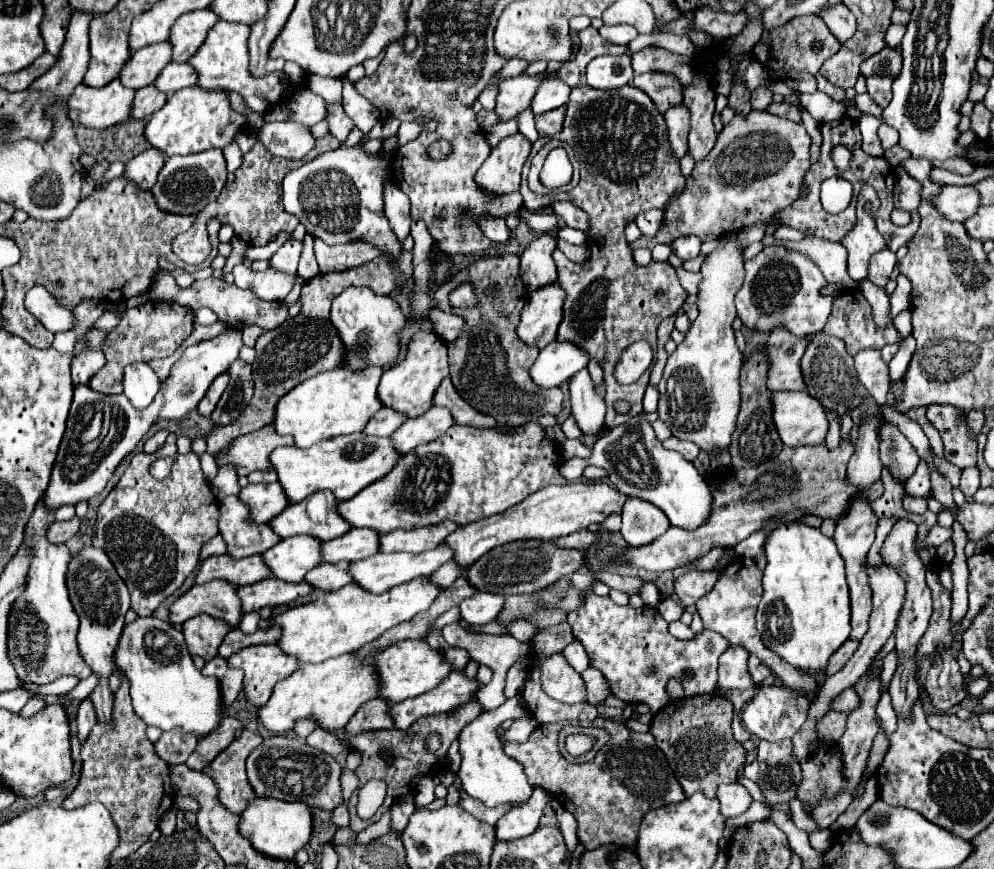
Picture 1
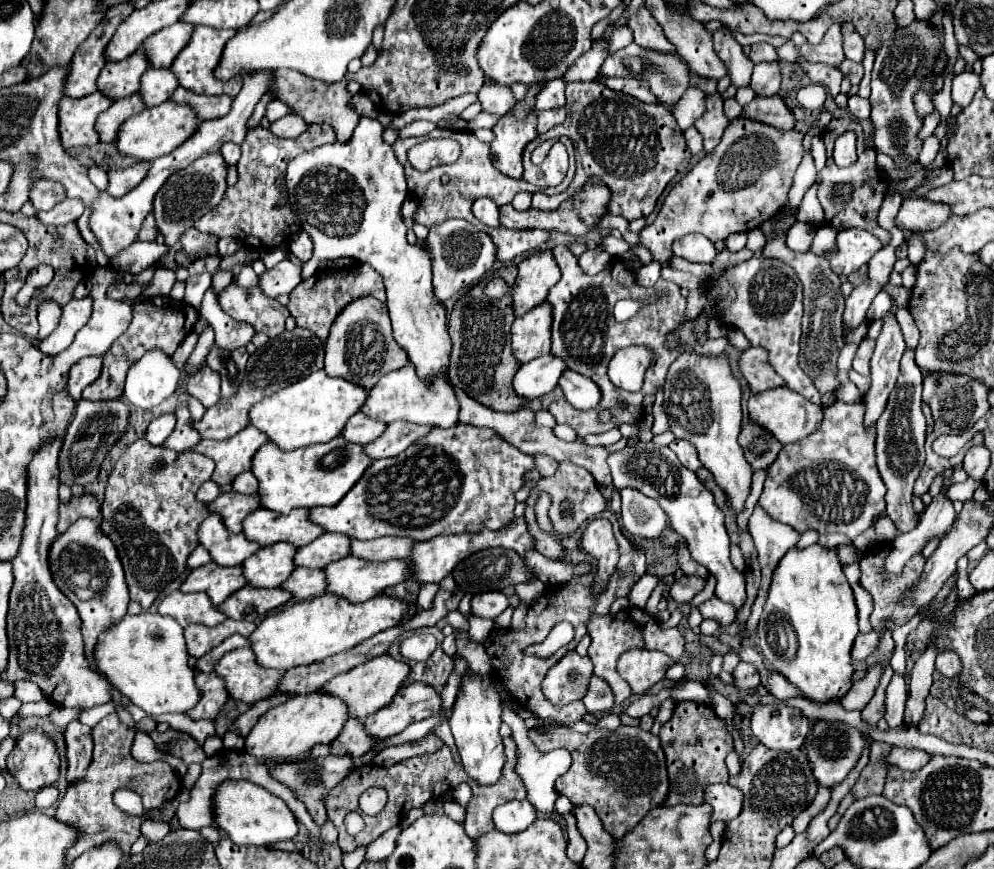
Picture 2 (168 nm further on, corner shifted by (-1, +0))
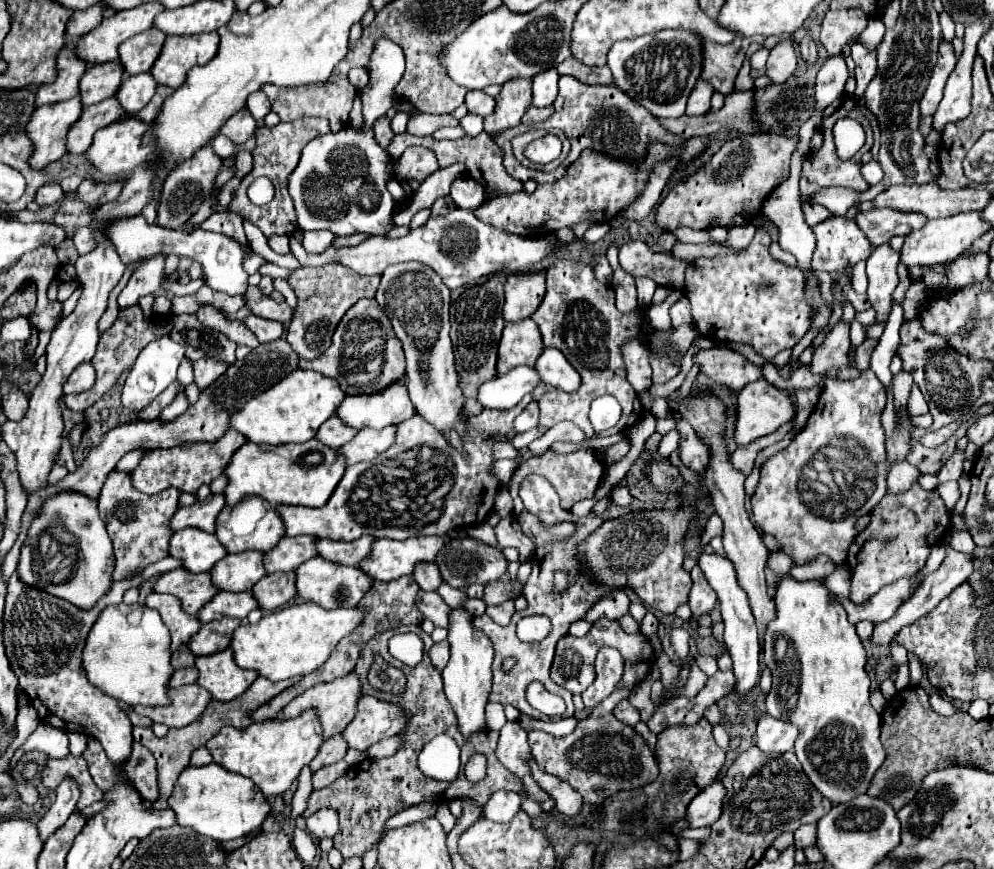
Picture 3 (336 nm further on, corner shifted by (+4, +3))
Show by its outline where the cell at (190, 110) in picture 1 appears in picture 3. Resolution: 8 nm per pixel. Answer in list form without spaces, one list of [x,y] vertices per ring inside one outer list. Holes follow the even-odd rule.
[[[130,118],[126,122],[114,122],[94,134],[92,146],[86,150],[86,158],[102,174],[126,174],[144,164],[154,152],[152,146],[142,146],[142,134],[150,124]]]

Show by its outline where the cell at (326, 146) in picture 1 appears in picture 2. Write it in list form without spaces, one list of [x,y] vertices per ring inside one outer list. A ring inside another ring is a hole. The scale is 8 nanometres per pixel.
[[[261,125],[253,127],[247,133],[247,141],[241,145],[243,155],[237,163],[239,181],[233,187],[227,187],[221,203],[199,221],[195,221],[193,227],[197,231],[215,233],[219,237],[235,237],[239,243],[247,243],[255,249],[287,243],[289,237],[301,227],[295,213],[291,213],[283,185],[287,163],[299,153],[311,151],[325,143],[335,143],[335,133],[329,125],[309,125],[309,129],[297,139],[281,139]]]

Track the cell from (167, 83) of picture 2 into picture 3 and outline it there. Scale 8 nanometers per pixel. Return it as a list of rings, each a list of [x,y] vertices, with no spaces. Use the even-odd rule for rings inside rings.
[[[148,72],[138,74],[138,76],[126,76],[118,88],[116,98],[126,112],[134,114],[150,102],[156,86],[158,84],[154,84],[154,78],[150,78]]]

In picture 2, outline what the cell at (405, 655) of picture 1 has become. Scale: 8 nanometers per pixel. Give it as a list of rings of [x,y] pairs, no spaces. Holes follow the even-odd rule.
[[[383,653],[379,657],[373,657],[357,667],[353,667],[347,673],[341,673],[339,677],[335,677],[333,681],[329,681],[323,691],[341,697],[347,707],[349,707],[349,715],[357,717],[357,719],[365,719],[369,715],[373,715],[375,711],[379,711],[383,705],[389,705],[391,699],[399,693],[399,689],[405,685],[407,677],[411,673],[411,667],[405,661],[397,661],[391,655]]]

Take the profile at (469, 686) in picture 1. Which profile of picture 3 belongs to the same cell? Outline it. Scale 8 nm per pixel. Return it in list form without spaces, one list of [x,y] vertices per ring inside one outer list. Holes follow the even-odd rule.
[[[374,696],[358,698],[354,720],[344,728],[342,736],[354,750],[366,752],[372,744],[398,734],[406,724],[404,710],[390,702],[376,700]]]

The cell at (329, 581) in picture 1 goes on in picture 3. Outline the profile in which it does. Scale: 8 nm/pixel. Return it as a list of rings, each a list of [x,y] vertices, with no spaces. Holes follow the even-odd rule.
[[[294,572],[290,574],[266,574],[252,586],[252,596],[260,610],[276,610],[294,598]]]

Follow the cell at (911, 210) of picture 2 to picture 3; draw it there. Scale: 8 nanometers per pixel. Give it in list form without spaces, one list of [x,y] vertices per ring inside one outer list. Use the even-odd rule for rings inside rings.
[[[868,210],[856,216],[858,228],[872,246],[880,246],[892,236],[906,236],[912,230],[918,230],[922,222],[926,222],[926,218],[920,214],[900,214],[896,210]]]

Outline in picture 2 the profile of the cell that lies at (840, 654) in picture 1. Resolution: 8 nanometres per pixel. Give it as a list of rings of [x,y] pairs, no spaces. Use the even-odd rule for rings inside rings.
[[[871,631],[867,635],[857,635],[853,649],[851,649],[851,659],[863,661],[865,657],[869,657],[875,651],[877,643],[879,643],[879,633],[875,633],[875,631]]]

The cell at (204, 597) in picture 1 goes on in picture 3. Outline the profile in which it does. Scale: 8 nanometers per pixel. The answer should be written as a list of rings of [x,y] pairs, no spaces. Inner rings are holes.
[[[152,592],[145,600],[145,604],[152,609],[158,610],[164,624],[168,626],[172,634],[172,644],[170,650],[178,650],[180,646],[188,644],[188,640],[198,632],[202,626],[196,616],[188,616],[182,606],[178,606],[178,598],[170,594],[158,594]]]

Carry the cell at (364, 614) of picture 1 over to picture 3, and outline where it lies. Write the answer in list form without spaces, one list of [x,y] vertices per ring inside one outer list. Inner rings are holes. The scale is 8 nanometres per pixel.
[[[302,602],[264,614],[260,622],[238,626],[232,634],[230,648],[234,662],[244,670],[254,670],[272,682],[280,682],[292,676],[306,676],[320,668],[332,654],[336,644],[362,622],[362,614],[356,608],[322,610],[314,602]]]

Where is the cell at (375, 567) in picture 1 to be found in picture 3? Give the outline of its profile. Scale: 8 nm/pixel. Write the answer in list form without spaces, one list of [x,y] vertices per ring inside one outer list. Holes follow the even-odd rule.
[[[310,558],[296,570],[296,594],[308,602],[314,602],[326,610],[334,608],[354,608],[360,598],[370,590],[372,578],[366,578],[362,570],[352,568],[352,566],[342,566],[342,564],[332,564],[326,562],[324,558]]]

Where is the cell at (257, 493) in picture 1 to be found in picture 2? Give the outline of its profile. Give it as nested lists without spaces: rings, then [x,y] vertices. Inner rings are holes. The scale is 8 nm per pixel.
[[[229,491],[219,495],[211,503],[211,513],[223,513],[223,521],[231,533],[241,533],[243,531],[243,519],[259,509],[259,495],[243,495],[237,491]]]

